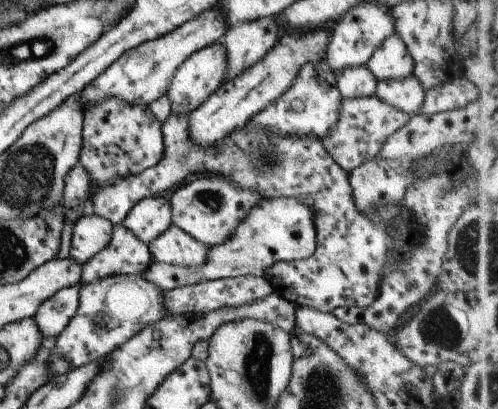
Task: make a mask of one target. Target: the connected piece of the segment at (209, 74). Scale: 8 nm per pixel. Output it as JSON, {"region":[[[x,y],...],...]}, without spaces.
{"region":[[[222,40],[192,54],[192,57],[188,58],[175,71],[167,89],[167,98],[171,103],[171,114],[186,117],[198,106],[201,106],[226,80],[226,68],[227,55]]]}

